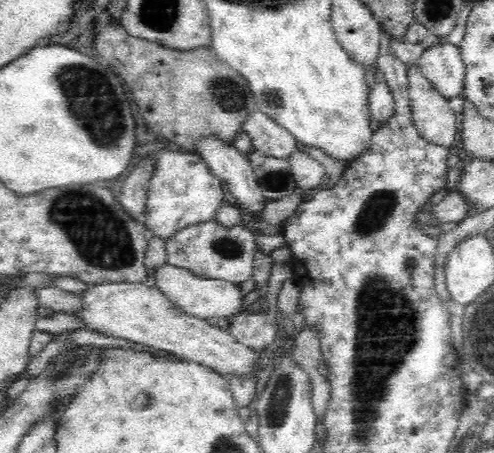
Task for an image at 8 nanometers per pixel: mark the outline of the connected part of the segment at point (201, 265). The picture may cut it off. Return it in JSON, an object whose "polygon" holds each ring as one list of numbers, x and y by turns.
{"polygon":[[212,218,198,224,186,225,164,241,167,264,185,268,194,276,233,283,244,282,253,276,256,236,242,224,226,227]]}

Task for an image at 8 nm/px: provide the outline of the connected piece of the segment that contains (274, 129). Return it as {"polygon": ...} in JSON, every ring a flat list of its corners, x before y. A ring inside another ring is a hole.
{"polygon":[[257,110,250,114,243,130,249,136,253,149,260,154,289,160,297,152,296,139,263,112]]}

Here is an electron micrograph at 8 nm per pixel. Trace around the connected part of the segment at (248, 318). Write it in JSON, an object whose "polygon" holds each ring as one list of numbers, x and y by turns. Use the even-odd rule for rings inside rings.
{"polygon":[[244,311,234,316,228,330,238,342,259,352,264,352,278,339,276,317,268,312]]}

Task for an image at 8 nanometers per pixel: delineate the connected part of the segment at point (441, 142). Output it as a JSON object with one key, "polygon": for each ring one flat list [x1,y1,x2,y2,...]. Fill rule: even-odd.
{"polygon":[[406,65,406,75,411,115,419,135,433,145,454,149,454,140,460,130,455,112,448,105,448,99,434,91,419,65]]}

